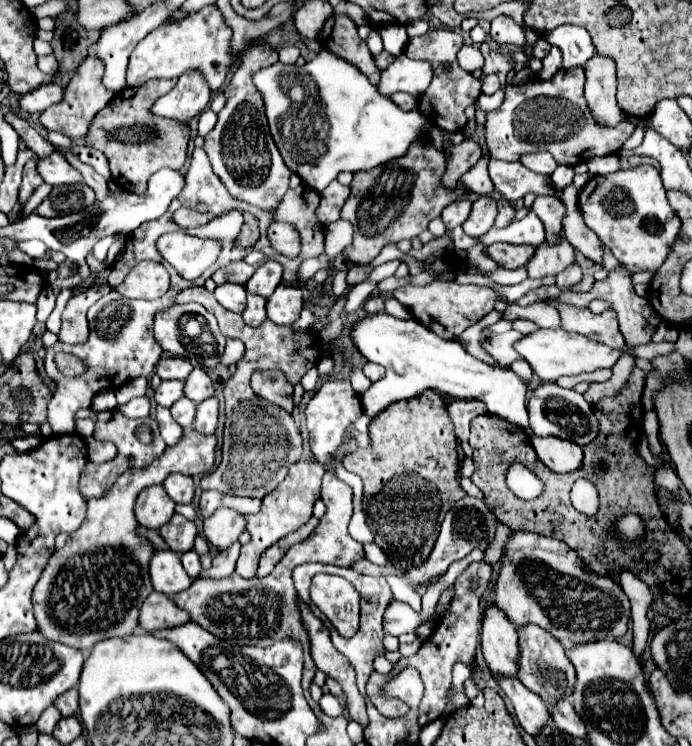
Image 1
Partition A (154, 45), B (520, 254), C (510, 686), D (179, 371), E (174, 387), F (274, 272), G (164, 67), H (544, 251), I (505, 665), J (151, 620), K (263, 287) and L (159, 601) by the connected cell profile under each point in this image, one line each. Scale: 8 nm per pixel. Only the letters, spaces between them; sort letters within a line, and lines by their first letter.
A G
B
C
D
E
F K
H
I
J L

